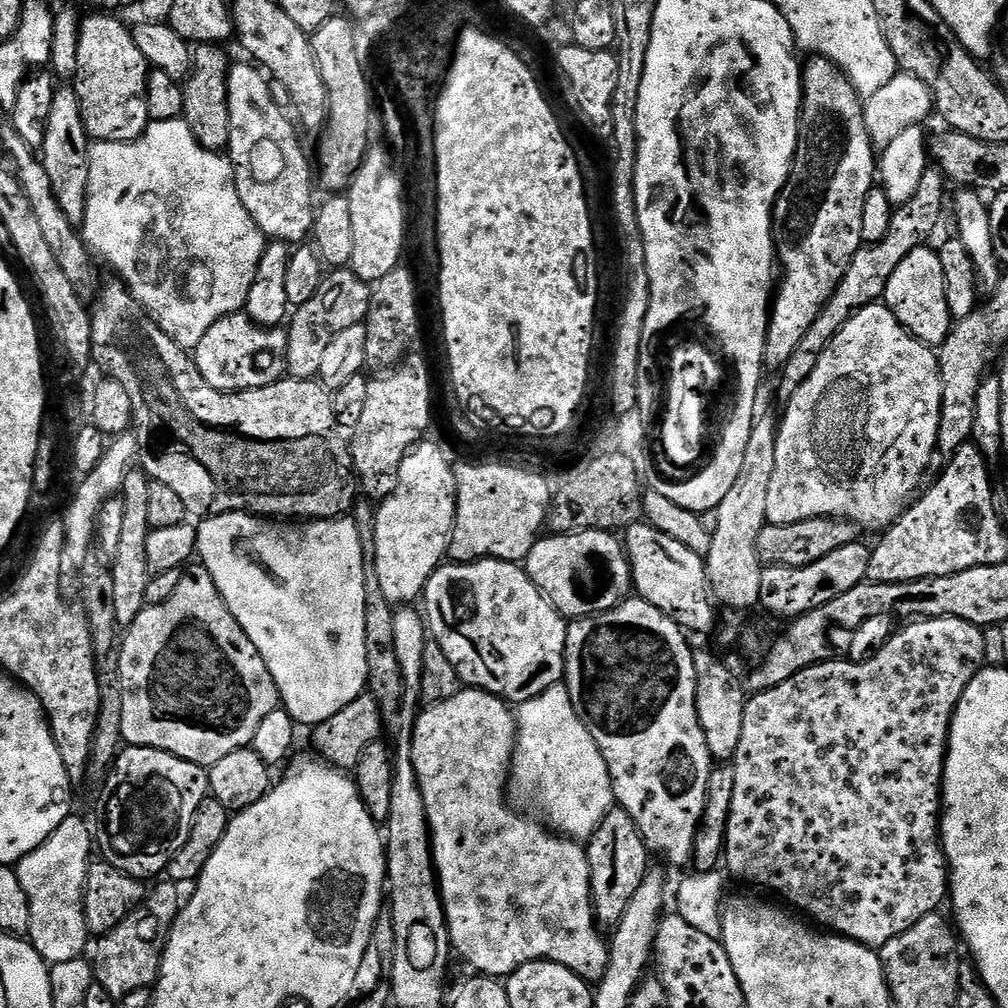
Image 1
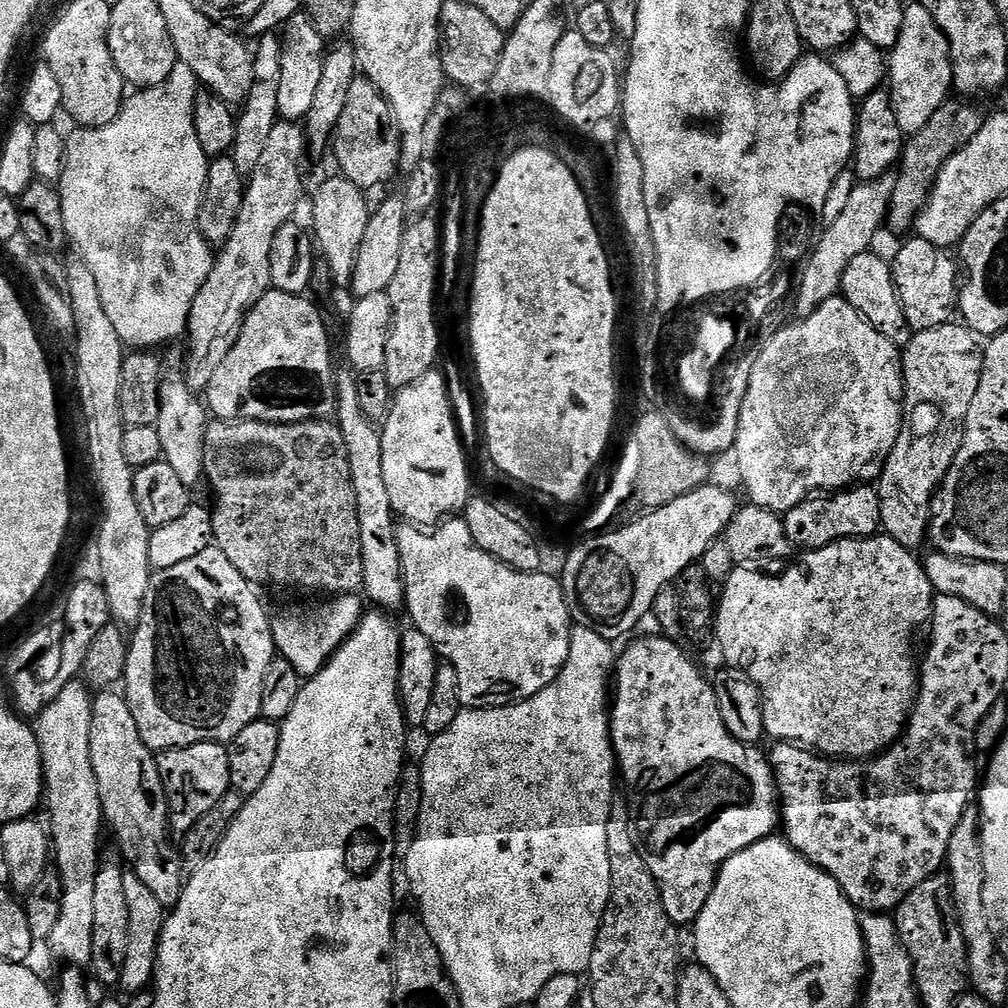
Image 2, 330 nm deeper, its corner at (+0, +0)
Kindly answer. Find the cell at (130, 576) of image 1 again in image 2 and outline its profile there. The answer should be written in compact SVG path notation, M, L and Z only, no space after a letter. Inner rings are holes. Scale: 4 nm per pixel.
M116 690L97 691L90 718L90 762L94 766L94 778L98 782L107 831L116 835L116 844L124 855L123 863L134 875L142 878L142 882L146 882L147 888L154 893L154 898L158 898L166 910L171 910L176 907L186 876L173 841L172 844L168 841L168 799L156 761L152 749L146 746L146 742L142 742L142 734L138 734L138 722L134 722L134 714L130 714L130 706L123 695Z

